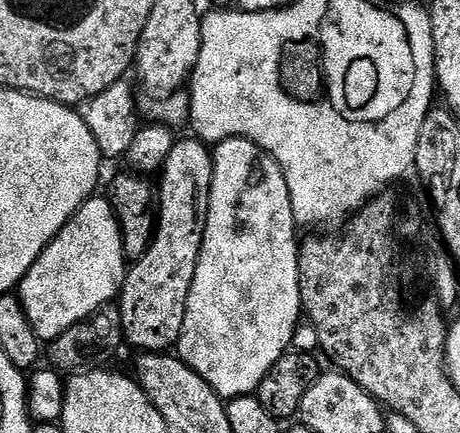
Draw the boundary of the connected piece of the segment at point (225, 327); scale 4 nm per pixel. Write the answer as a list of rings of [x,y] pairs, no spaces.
[[[224,139],[215,144],[212,151],[212,184],[210,185],[210,205],[208,206],[208,220],[206,221],[206,233],[202,241],[202,249],[198,257],[198,269],[194,269],[194,281],[190,285],[190,297],[186,297],[186,317],[182,321],[182,333],[174,348],[175,354],[187,367],[194,369],[206,385],[213,387],[220,394],[220,398],[229,401],[244,396],[251,396],[259,392],[260,382],[270,373],[270,369],[293,346],[296,326],[302,319],[300,306],[300,248],[298,246],[298,224],[292,212],[292,198],[290,189],[286,189],[286,177],[270,157],[255,143],[249,139]]]

